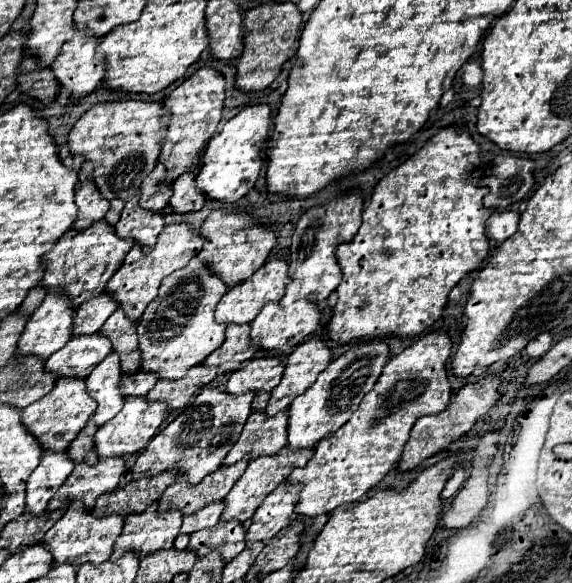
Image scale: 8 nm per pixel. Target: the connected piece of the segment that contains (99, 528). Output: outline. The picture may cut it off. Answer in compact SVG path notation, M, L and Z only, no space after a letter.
M74 500L74 502L70 502L70 506L62 514L62 518L58 518L54 522L54 526L44 534L44 544L52 552L54 564L62 564L62 562L70 562L70 564L94 562L94 564L100 564L100 562L110 558L112 546L114 546L116 538L122 534L122 528L124 528L124 516L112 514L112 516L98 518L92 514L92 510L88 510L84 506L82 500Z

